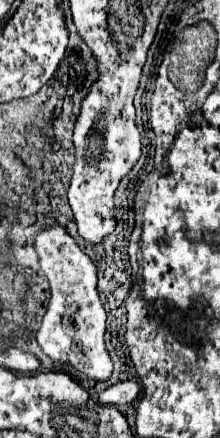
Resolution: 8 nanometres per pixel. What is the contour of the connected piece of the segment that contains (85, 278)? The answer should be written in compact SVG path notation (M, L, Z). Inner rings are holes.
M52 225L36 237L36 253L40 257L40 267L50 283L50 303L42 317L42 325L36 333L36 341L42 351L54 363L72 365L76 371L96 379L106 381L112 375L112 359L104 347L106 331L106 311L98 297L98 269L96 263L76 245L76 241L66 233L64 227Z

